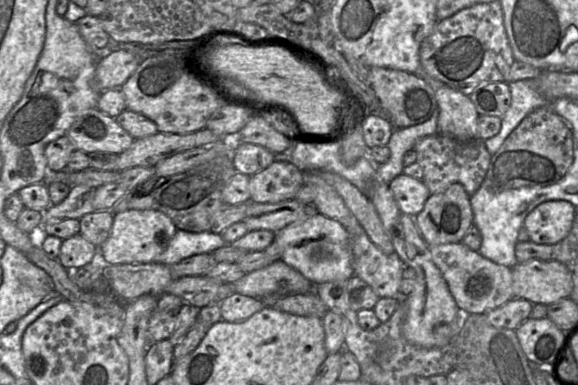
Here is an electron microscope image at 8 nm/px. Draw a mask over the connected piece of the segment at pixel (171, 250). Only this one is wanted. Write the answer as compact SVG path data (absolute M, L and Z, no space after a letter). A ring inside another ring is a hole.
M177 229L167 249L156 257L155 262L170 266L193 255L212 253L225 245L221 234L211 231L194 233Z

